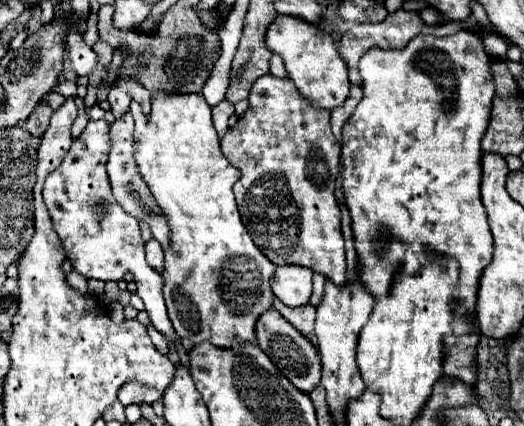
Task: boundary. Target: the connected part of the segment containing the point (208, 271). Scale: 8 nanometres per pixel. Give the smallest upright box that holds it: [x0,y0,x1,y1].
[131,93,275,347]

